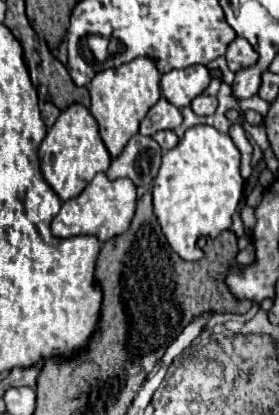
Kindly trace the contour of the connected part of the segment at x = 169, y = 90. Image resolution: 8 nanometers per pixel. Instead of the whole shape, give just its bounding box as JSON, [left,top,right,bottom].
[160,66,210,106]

